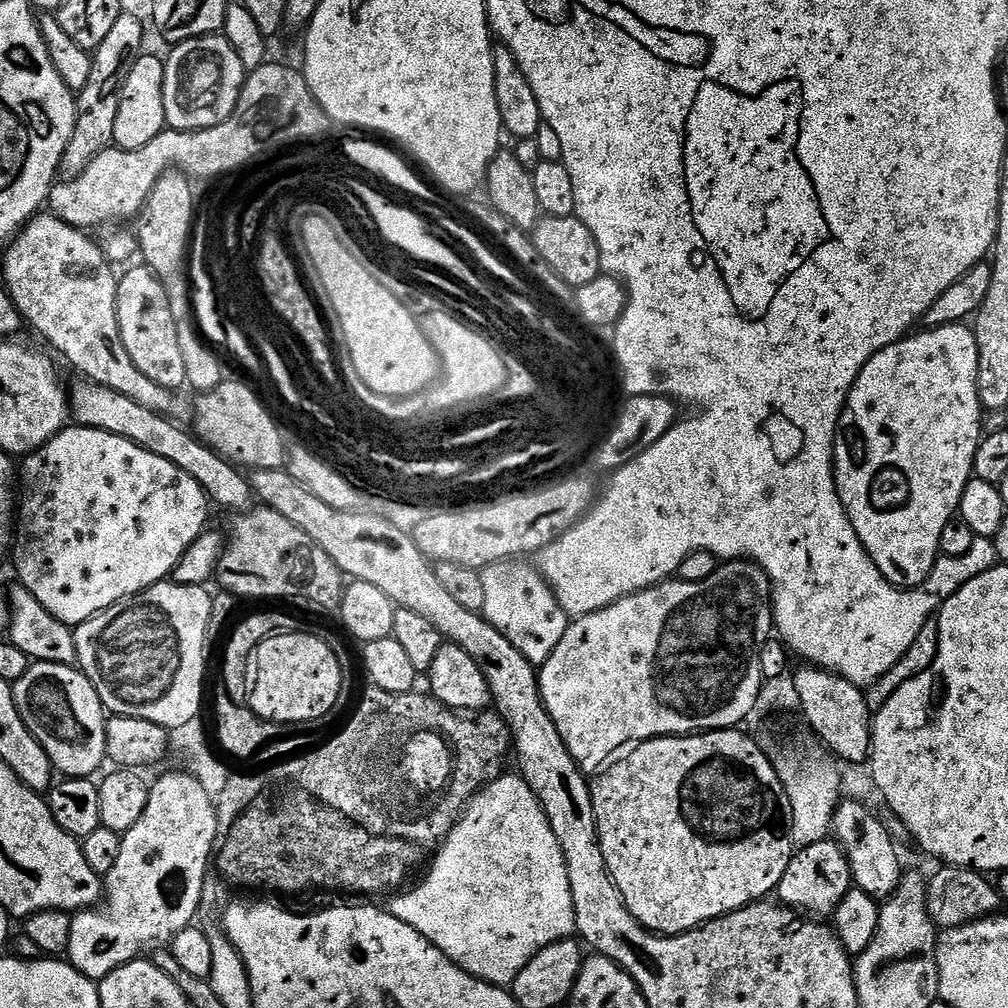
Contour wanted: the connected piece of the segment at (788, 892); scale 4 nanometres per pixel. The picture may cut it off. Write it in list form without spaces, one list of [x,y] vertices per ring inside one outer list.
[[[829,838],[803,845],[793,855],[790,866],[786,866],[786,874],[782,874],[778,896],[793,910],[805,908],[808,911],[805,913],[808,914],[816,914],[812,912],[832,914],[853,887],[852,867],[848,856],[844,853],[844,847],[835,839]]]

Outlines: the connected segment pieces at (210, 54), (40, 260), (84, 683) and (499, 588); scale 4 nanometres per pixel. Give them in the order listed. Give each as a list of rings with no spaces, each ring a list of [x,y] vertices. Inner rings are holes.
[[[223,34],[182,40],[164,60],[162,98],[166,102],[166,125],[174,132],[197,132],[218,126],[234,114],[246,73],[234,46]]]
[[[37,214],[16,233],[9,243],[4,256],[3,287],[12,298],[27,327],[41,332],[78,371],[81,377],[91,383],[108,387],[126,398],[133,399],[140,406],[152,410],[154,414],[167,418],[177,418],[184,412],[184,400],[173,389],[158,386],[158,382],[150,382],[142,370],[138,370],[136,362],[126,354],[126,346],[120,344],[120,327],[116,314],[117,273],[112,273],[113,265],[104,254],[103,247],[91,240],[87,231],[78,229],[65,220],[59,220],[55,214]]]
[[[54,662],[33,663],[26,674],[15,681],[12,693],[22,722],[26,722],[30,734],[34,734],[46,750],[57,773],[65,777],[96,774],[92,772],[99,770],[108,755],[104,730],[106,709],[79,667]]]
[[[519,559],[501,560],[495,564],[488,565],[480,572],[482,578],[482,590],[486,590],[486,602],[482,613],[485,620],[489,620],[506,638],[510,638],[510,646],[522,654],[522,658],[529,660],[534,666],[542,666],[554,654],[558,642],[566,634],[570,617],[566,609],[558,602],[558,598],[552,593],[552,585],[544,579],[539,567],[528,564],[520,564]]]

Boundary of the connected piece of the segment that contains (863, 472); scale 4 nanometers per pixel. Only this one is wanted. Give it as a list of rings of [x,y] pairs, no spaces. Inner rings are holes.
[[[964,322],[920,331],[905,336],[896,344],[886,346],[878,354],[874,354],[870,362],[866,362],[866,366],[860,371],[850,390],[848,400],[844,404],[844,411],[840,414],[834,449],[836,493],[840,495],[842,506],[862,546],[870,554],[870,558],[878,566],[880,573],[897,588],[919,588],[927,585],[928,576],[932,572],[932,567],[936,565],[937,556],[940,555],[942,530],[946,527],[946,522],[950,522],[952,517],[957,515],[962,494],[966,490],[968,481],[973,479],[974,454],[978,450],[982,435],[982,429],[980,429],[982,409],[978,398],[978,342],[975,331]]]

